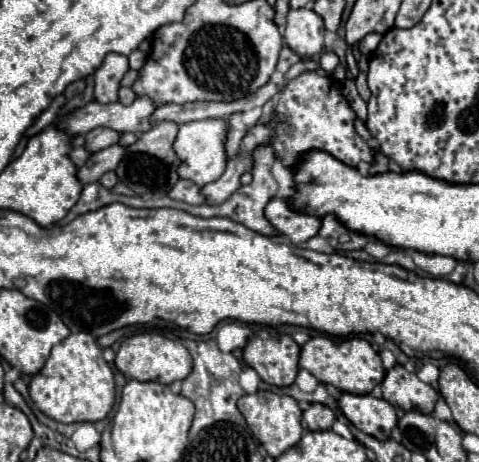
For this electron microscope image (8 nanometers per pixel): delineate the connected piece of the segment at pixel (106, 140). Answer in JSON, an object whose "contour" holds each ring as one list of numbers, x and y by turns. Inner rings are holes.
{"contour":[[94,128,86,134,86,148,90,152,98,152,98,150,104,150,112,144,116,144,120,140,120,134,116,130,110,130,110,128]]}

